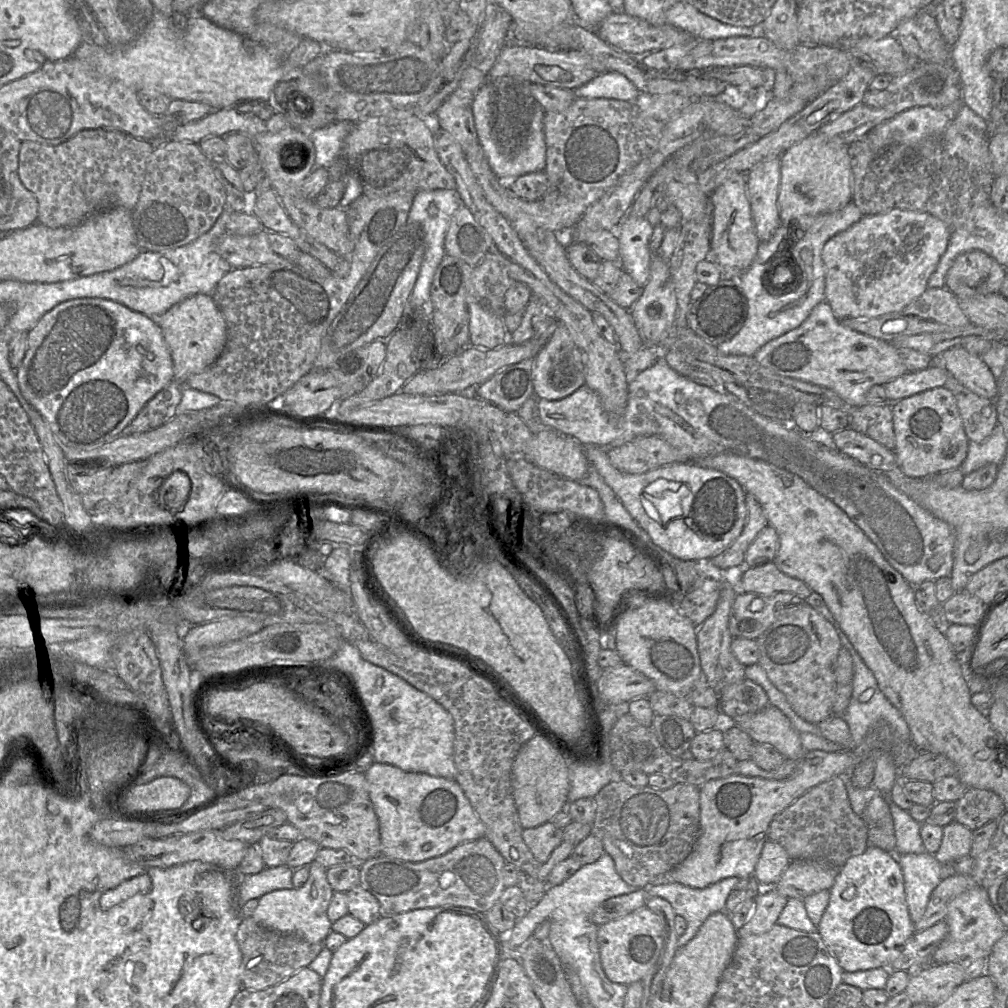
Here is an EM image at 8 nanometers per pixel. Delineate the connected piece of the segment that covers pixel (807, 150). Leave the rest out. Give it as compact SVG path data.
M812 133L787 149L780 157L778 207L782 225L799 217L831 213L852 201L853 173L848 145Z

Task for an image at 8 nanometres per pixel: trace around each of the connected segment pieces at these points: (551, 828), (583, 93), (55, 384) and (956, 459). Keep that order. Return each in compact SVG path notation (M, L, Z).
M549 821L535 828L523 829L522 837L535 859L542 864L563 841L563 829Z
M604 72L574 90L576 98L636 100L640 92L633 82L618 72Z
M80 298L63 302L46 313L36 327L28 332L28 335L26 355L17 370L18 385L23 397L42 415L62 447L92 449L122 435L123 429L137 416L146 403L173 380L174 368L171 353L156 319L135 312L112 300Z
M938 387L901 399L891 404L896 469L911 478L927 478L957 469L968 451L968 438L953 393Z

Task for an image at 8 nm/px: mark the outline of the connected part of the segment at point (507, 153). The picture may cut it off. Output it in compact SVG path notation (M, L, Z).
M491 68L470 106L489 166L498 179L507 183L525 174L543 171L546 166L543 124L546 110L532 96L530 83L511 75L494 77Z

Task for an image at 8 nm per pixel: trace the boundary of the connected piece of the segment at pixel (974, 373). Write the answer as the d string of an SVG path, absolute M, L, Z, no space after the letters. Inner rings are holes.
M955 346L943 354L943 368L961 385L989 400L996 400L996 379L981 357Z

